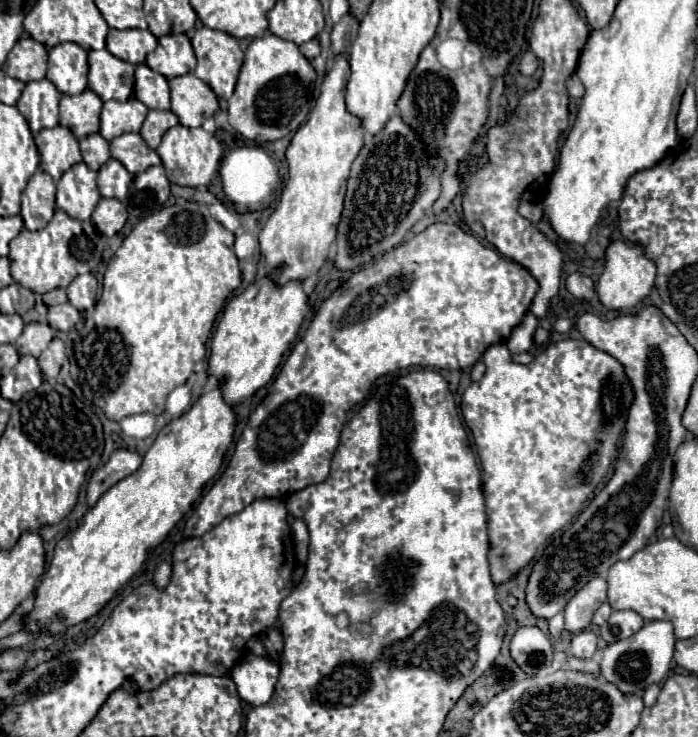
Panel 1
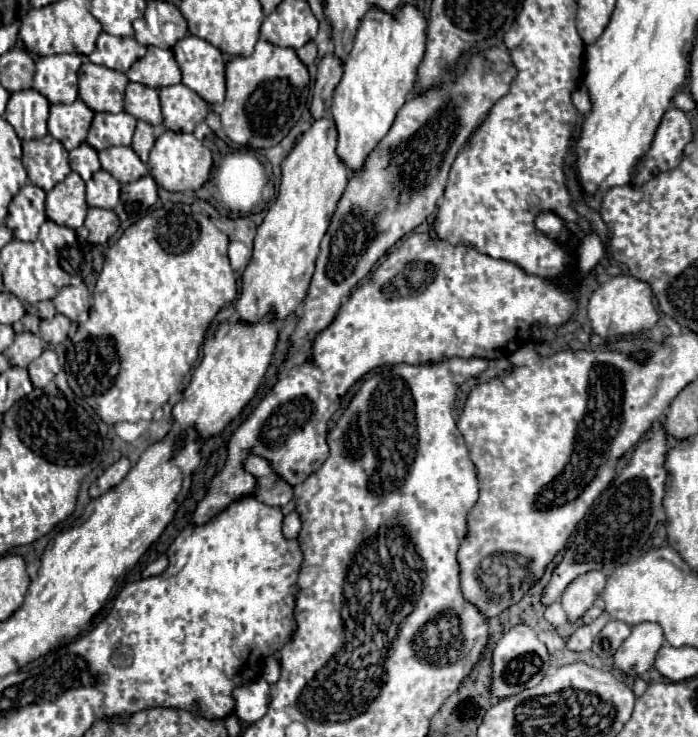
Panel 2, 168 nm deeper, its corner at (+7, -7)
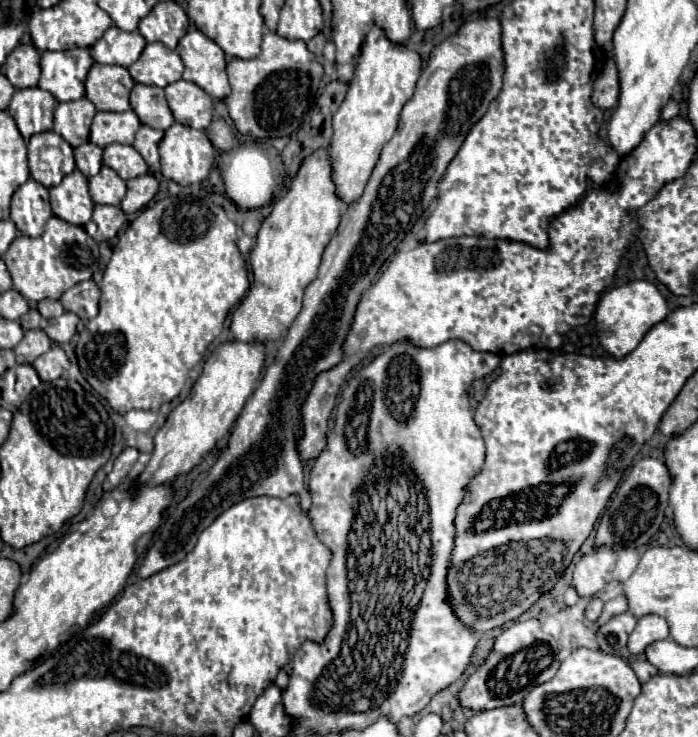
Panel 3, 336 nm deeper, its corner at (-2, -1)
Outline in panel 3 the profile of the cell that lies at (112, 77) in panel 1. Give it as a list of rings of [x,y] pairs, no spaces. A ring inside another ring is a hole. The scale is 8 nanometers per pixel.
[[[94,64],[86,78],[86,98],[96,110],[126,112],[130,108],[128,94],[132,86],[134,80],[124,66]]]

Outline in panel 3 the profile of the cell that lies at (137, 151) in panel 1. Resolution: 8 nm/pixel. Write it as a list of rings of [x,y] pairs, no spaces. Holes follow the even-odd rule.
[[[110,144],[104,148],[104,166],[112,168],[122,180],[130,180],[148,172],[144,158],[132,148],[124,144]]]

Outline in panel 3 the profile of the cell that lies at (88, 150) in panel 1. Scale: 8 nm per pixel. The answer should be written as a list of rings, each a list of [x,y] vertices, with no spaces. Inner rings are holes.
[[[86,142],[78,148],[74,148],[74,160],[76,160],[76,168],[86,176],[96,176],[102,168],[102,148],[98,148],[92,142]]]

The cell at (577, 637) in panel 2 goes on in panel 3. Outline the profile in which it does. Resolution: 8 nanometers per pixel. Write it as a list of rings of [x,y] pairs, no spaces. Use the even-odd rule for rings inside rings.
[[[618,594],[616,598],[612,598],[612,600],[608,600],[608,602],[604,604],[602,616],[598,618],[598,622],[596,622],[594,626],[604,624],[606,620],[610,620],[610,618],[614,618],[614,616],[618,616],[618,614],[626,612],[626,610],[628,610],[628,602],[626,602],[626,598],[624,598],[624,594]]]

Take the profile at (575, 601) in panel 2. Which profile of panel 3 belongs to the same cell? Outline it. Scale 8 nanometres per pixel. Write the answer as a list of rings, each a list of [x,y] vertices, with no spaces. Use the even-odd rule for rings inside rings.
[[[596,546],[584,554],[574,568],[574,588],[580,596],[594,596],[608,580],[616,564],[616,552],[610,546]]]

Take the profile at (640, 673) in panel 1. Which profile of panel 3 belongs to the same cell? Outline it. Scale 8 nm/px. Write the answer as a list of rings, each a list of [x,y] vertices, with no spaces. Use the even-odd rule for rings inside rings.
[[[646,614],[646,616],[638,618],[638,624],[628,640],[628,650],[634,656],[638,656],[646,650],[648,644],[652,644],[656,640],[664,640],[664,638],[668,638],[668,622],[662,616]]]

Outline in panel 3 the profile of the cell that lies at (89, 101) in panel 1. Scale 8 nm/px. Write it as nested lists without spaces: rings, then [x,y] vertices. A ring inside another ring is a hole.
[[[88,98],[62,102],[54,110],[54,132],[62,134],[62,138],[72,146],[82,146],[88,142],[90,124],[94,118],[94,104]]]

